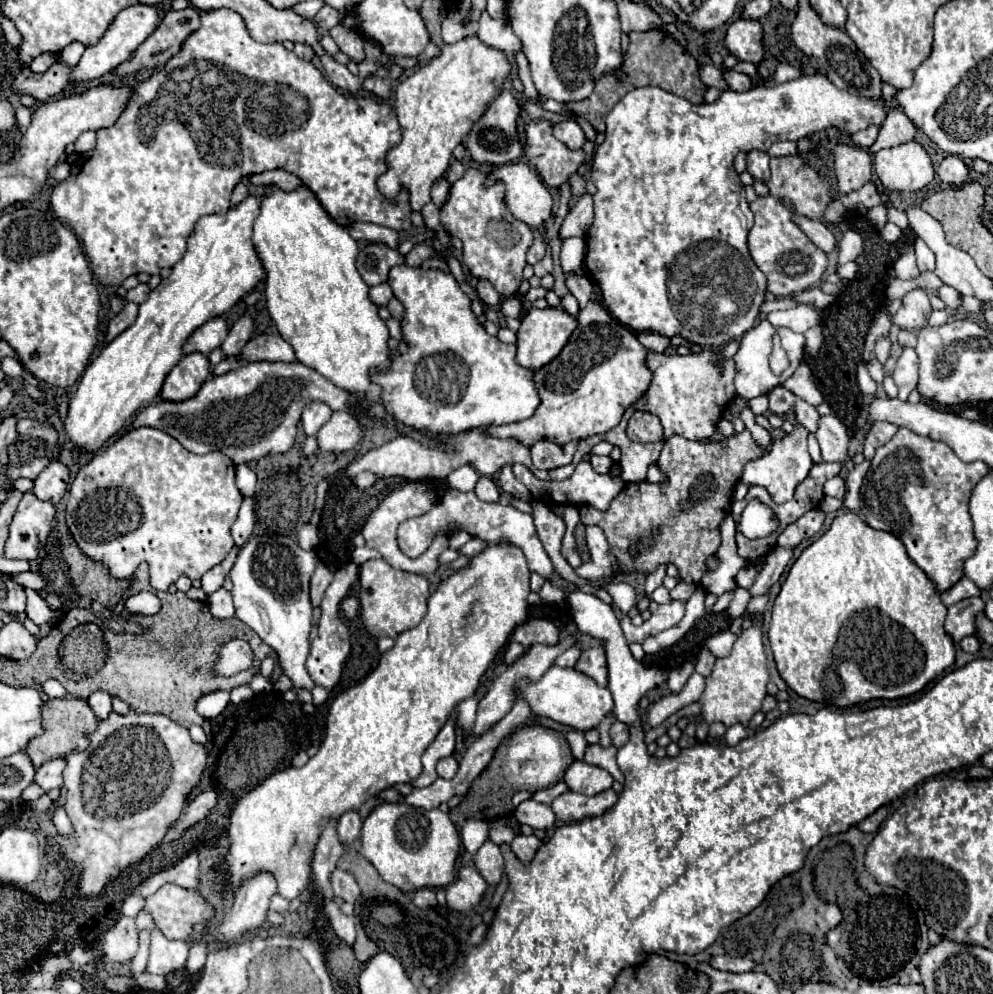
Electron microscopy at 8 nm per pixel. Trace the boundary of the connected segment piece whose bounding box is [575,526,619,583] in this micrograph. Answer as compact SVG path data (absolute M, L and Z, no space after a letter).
M588 526L586 540L590 550L590 562L584 562L582 566L578 566L575 569L577 575L591 583L598 583L601 579L606 580L619 574L618 564L608 552L608 542L604 532L596 530L596 526Z

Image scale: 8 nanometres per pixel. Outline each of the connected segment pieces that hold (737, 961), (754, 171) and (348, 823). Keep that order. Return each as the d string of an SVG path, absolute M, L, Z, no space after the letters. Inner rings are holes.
M714 956L710 960L710 966L716 970L726 970L726 972L750 972L756 968L756 964L742 956L742 958L732 958L732 956Z
M752 150L752 152L748 152L748 172L756 180L760 180L764 184L768 182L768 176L770 176L768 162L770 162L768 152L764 152L764 150Z
M346 812L338 822L340 844L352 846L354 842L360 840L360 832L362 832L362 818L358 816L358 812Z

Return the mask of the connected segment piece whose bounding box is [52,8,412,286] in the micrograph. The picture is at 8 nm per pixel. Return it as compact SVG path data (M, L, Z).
M218 8L218 10L206 12L202 16L200 28L184 40L184 44L180 46L176 56L172 56L172 60L168 60L162 68L154 70L154 74L148 80L144 80L136 86L136 92L134 92L128 108L124 110L122 118L110 128L98 130L96 138L98 138L96 148L86 152L86 154L80 154L76 158L76 162L72 164L70 176L64 182L54 186L52 208L54 208L56 216L64 224L68 224L82 240L86 256L90 260L90 268L102 286L120 286L128 276L136 276L140 272L146 272L152 276L152 274L158 274L166 266L172 268L178 260L182 260L182 256L186 252L186 240L192 236L198 218L206 216L206 214L216 214L216 212L224 214L230 208L232 188L244 176L260 174L264 170L278 170L280 168L280 170L286 170L286 172L300 176L304 180L304 184L316 194L316 198L320 200L324 210L340 226L348 228L352 222L372 222L372 224L394 228L398 232L408 230L412 226L412 222L410 222L412 208L410 208L408 192L403 190L396 200L388 200L376 186L378 178L388 170L386 168L386 152L390 148L394 148L396 144L400 144L400 138L402 138L400 124L398 124L394 110L386 104L376 102L370 96L356 96L354 98L354 96L348 96L344 92L338 92L330 82L326 82L322 72L312 62L300 60L294 52L286 50L282 44L256 42L250 36L242 16L234 10L228 10L228 8Z

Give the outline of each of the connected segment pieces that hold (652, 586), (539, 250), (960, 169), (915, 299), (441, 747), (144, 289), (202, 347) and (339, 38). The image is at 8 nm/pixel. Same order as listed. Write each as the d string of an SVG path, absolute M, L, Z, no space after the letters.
M660 564L660 568L656 568L650 576L648 576L648 580L646 580L646 594L650 596L660 584L662 584L662 578L666 576L666 564Z
M534 230L534 244L532 248L528 250L528 264L534 266L538 260L542 260L546 254L546 244L544 244L544 238L540 236L538 230Z
M946 156L936 172L940 180L950 186L962 186L968 182L968 166L958 156Z
M916 288L902 298L902 306L894 316L894 324L906 330L920 330L926 326L930 312L932 312L932 306L930 306L928 294L922 288Z
M450 716L448 722L444 724L444 728L438 732L436 740L434 740L434 742L426 748L426 752L422 754L424 770L422 770L422 774L418 776L418 780L412 782L414 788L424 788L424 786L432 784L432 782L438 778L438 774L436 774L436 764L438 764L440 758L452 756L452 752L454 752L454 740L456 740L456 738L454 738L454 716Z
M138 284L136 288L128 290L128 294L126 294L126 300L128 300L128 302L142 304L142 302L146 300L146 296L148 296L148 294L150 294L150 288L148 288L148 284Z
M222 318L208 320L206 324L202 324L198 330L194 330L190 334L190 338L184 342L182 350L184 350L184 354L192 354L192 352L210 354L214 348L218 348L224 342L226 334L228 334L228 328Z
M336 26L336 28L330 30L330 36L338 44L340 52L344 52L350 60L354 60L354 62L366 60L366 54L364 54L364 38L358 32L354 32L350 28L344 28L344 26Z

